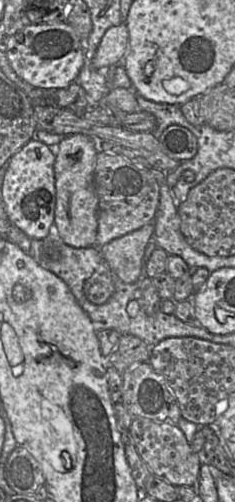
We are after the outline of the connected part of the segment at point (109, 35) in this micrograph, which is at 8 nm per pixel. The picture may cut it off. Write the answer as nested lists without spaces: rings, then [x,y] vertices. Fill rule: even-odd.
[[[126,23],[112,26],[104,33],[97,50],[95,52],[92,64],[94,68],[109,68],[119,65],[127,51],[129,33]]]

